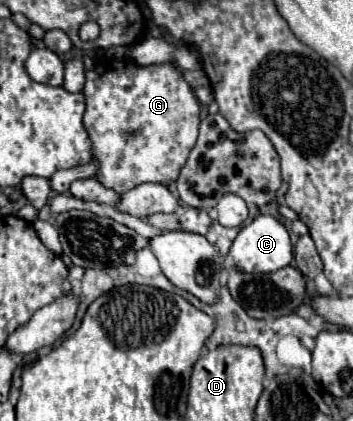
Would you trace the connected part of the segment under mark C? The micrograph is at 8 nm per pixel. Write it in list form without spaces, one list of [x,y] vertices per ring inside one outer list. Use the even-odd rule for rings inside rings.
[[[257,216],[251,224],[243,226],[241,232],[237,234],[237,238],[231,244],[229,256],[233,260],[233,264],[241,270],[241,272],[259,272],[259,274],[269,274],[275,270],[281,270],[285,266],[291,264],[293,260],[293,246],[289,240],[289,232],[285,230],[285,226],[281,222],[277,222],[271,216]]]

